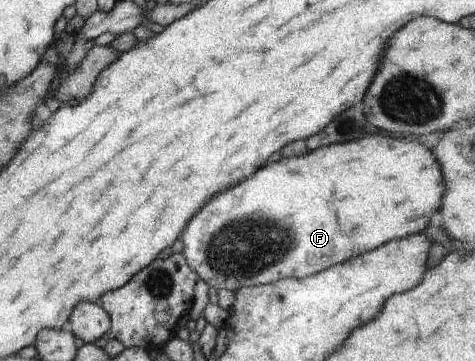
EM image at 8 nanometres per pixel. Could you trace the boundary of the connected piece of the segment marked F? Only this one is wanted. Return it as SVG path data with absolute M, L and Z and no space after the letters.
M373 134L349 144L323 146L305 156L269 162L251 178L213 196L189 220L180 238L182 255L209 287L237 292L281 279L302 279L355 258L359 252L375 250L389 240L423 232L429 218L439 212L446 191L441 166L429 152L431 149L421 142Z

